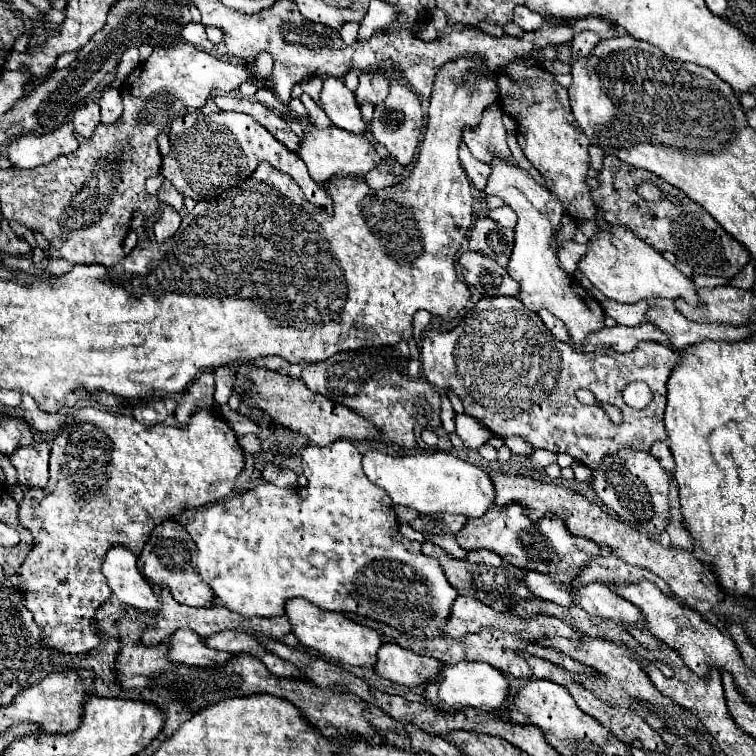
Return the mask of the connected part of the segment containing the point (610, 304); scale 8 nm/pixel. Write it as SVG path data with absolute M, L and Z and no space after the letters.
M603 300L603 310L607 316L611 316L617 324L625 324L625 326L641 326L647 324L647 310L649 304L641 302L641 304L617 304L613 300Z

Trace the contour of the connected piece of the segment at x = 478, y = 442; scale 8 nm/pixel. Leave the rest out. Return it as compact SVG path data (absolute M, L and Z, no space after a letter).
M467 414L457 416L455 422L457 422L457 436L463 440L465 448L469 448L469 450L477 450L479 446L483 446L493 436L489 432L489 428L481 426L477 420L473 420Z

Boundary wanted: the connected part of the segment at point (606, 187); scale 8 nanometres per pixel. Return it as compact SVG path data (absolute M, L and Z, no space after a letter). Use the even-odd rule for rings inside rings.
M605 156L603 172L599 172L597 178L599 178L601 186L592 189L591 196L597 204L599 212L603 214L605 220L609 220L611 226L623 226L623 228L631 230L637 238L641 238L649 246L657 248L657 252L663 252L663 250L673 252L681 262L691 266L691 270L695 274L721 276L721 278L731 280L749 262L749 252L741 244L737 244L737 240L733 240L713 220L713 216L705 208L701 208L693 200L685 198L685 194L681 190L673 188L671 184L667 184L653 172L635 168L627 162L621 162L615 156ZM645 180L657 184L667 194L667 198L669 196L679 198L681 204L673 204L667 198L659 200L659 202L645 202L643 198L637 196L637 190L635 190Z

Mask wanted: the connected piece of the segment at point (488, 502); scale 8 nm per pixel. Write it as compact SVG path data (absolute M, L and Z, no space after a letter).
M369 450L363 456L365 476L381 486L393 500L393 504L413 508L421 514L463 514L467 518L483 516L495 504L493 480L483 468L477 468L447 452L423 452L415 456L393 458L377 450Z

